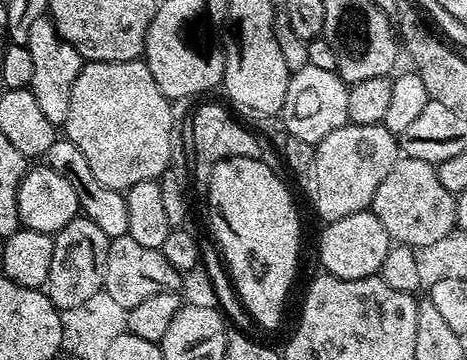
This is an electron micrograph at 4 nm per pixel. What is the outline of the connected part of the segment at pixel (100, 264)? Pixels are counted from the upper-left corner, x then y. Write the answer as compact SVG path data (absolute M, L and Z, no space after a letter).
M79 215L72 219L72 223L68 223L68 227L53 234L53 239L52 268L48 270L44 292L59 311L80 307L92 295L104 289L104 271L112 238L104 235L104 231L100 231L92 219Z

